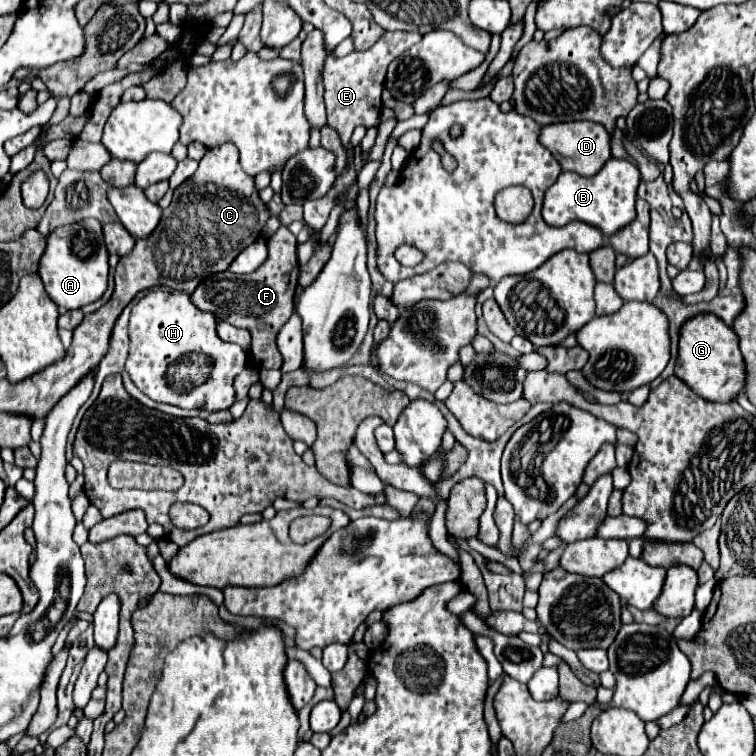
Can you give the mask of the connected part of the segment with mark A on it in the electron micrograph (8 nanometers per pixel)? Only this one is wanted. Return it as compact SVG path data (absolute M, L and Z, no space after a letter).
M84 219L52 231L46 239L46 251L40 259L38 275L58 307L80 309L98 301L108 287L108 251L102 237L102 225L96 223L96 219Z

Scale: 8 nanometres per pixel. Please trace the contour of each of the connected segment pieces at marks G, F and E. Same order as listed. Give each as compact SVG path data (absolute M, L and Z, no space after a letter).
M700 315L690 319L680 331L676 375L700 397L714 403L734 401L746 385L746 363L738 347L738 337L732 327L724 325L716 315Z
M280 227L268 239L268 259L262 267L258 267L254 273L238 275L238 279L232 271L210 275L190 295L192 303L200 311L212 313L218 317L218 321L226 321L234 327L240 327L240 329L246 327L252 333L252 343L260 343L260 347L250 349L250 355L252 355L250 363L254 367L266 367L266 369L282 367L282 355L276 345L276 335L292 315L294 291L298 285L296 249L298 249L296 237L288 231L288 227Z
M384 31L384 35L366 51L352 51L346 57L334 59L326 57L324 65L324 101L328 111L328 125L340 133L344 147L350 141L350 135L356 125L372 127L378 125L378 113L382 107L380 95L384 89L386 69L388 65L402 55L406 49L416 45L422 39L420 33L406 33L406 31Z

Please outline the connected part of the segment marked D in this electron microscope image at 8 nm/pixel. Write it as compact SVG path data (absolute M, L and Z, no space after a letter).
M570 121L570 123L554 123L542 127L540 143L558 159L562 171L576 171L586 177L596 175L600 167L612 157L610 133L600 123L592 121Z

